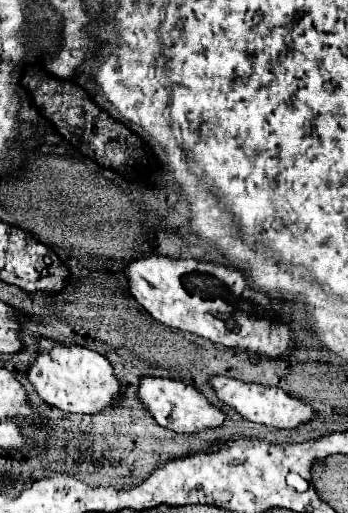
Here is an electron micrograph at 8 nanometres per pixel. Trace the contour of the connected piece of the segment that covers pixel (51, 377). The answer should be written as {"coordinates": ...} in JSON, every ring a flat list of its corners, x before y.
{"coordinates":[[39,339,39,345,41,351,35,363,29,367,27,379,33,383,35,391,45,403,67,413,95,415,107,407,115,407,115,401,125,395,123,383,113,375,113,367,103,355,79,345,65,345,49,339]]}

